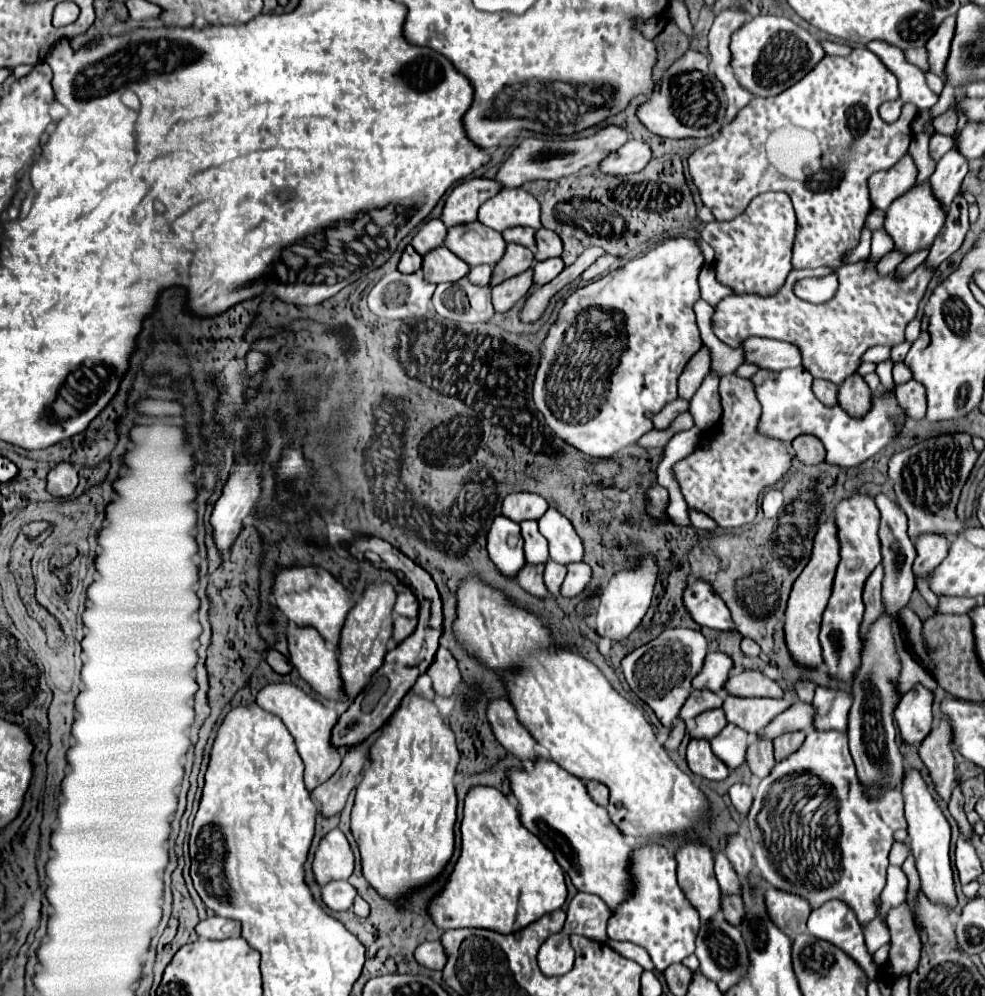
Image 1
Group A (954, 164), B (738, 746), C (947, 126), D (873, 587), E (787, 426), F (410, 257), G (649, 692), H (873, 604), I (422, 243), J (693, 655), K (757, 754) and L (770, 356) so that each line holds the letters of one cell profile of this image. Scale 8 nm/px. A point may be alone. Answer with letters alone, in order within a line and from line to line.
A
B
C
D H
E
F
G J
I
K
L

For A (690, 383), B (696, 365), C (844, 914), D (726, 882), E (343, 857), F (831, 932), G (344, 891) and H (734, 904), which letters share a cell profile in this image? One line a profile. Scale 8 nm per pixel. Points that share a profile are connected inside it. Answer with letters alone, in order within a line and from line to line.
A B
C F
D
E
G
H

